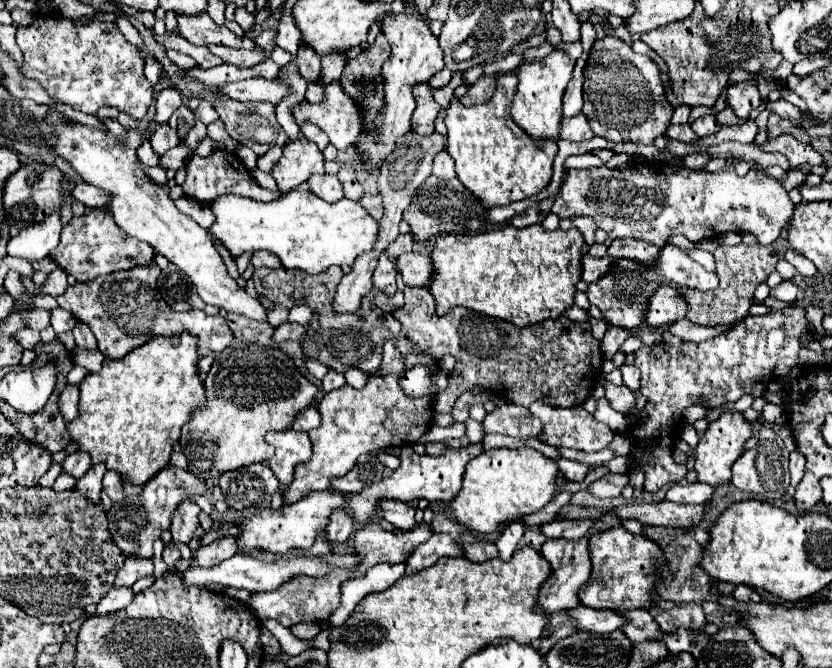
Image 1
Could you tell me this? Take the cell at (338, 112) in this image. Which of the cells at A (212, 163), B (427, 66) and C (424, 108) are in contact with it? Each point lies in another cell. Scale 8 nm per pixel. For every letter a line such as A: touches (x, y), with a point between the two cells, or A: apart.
A: apart
B: touches (357, 136)
C: apart

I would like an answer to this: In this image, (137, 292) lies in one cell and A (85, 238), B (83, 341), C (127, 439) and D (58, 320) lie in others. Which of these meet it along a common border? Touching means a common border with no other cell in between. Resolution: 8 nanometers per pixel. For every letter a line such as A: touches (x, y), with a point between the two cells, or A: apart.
A: touches (115, 272)
B: touches (91, 332)
C: touches (163, 336)
D: touches (69, 312)

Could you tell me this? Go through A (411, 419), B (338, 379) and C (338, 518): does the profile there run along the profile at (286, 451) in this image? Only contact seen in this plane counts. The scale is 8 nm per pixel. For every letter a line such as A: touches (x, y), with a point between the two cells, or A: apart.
A: touches (302, 462)
B: apart
C: apart

